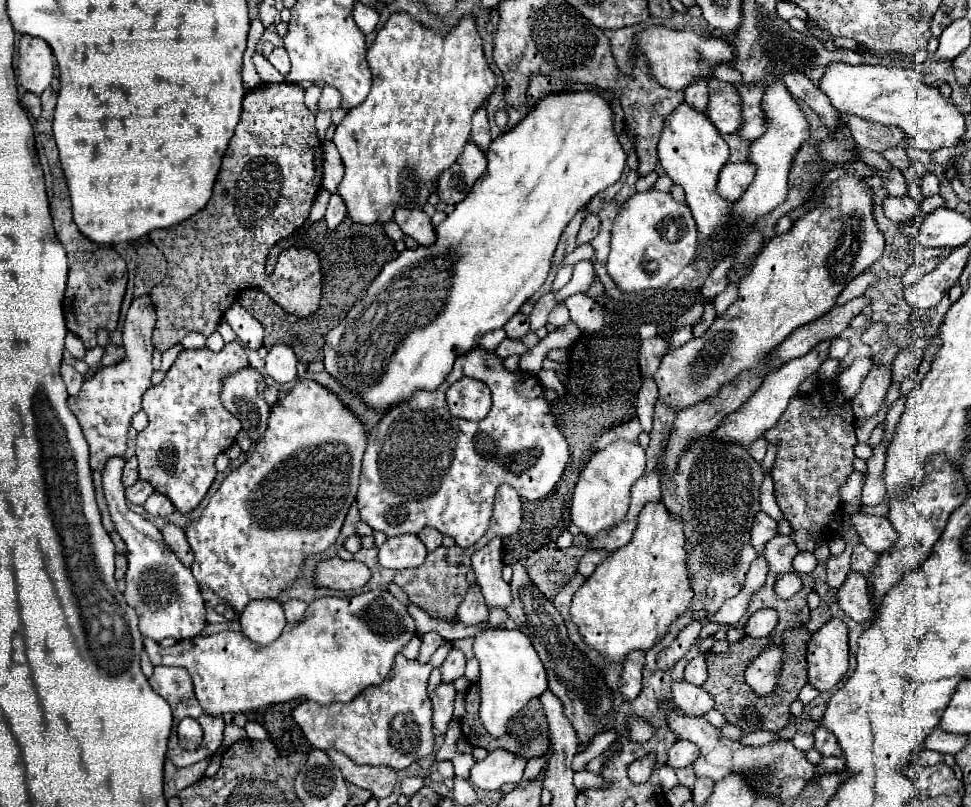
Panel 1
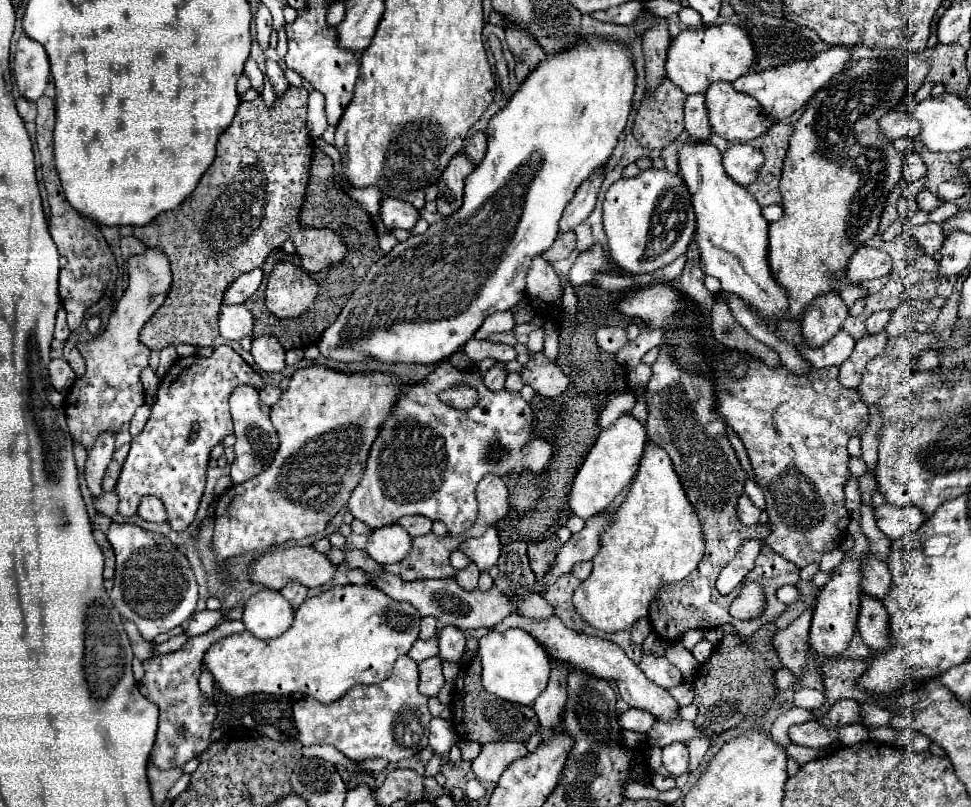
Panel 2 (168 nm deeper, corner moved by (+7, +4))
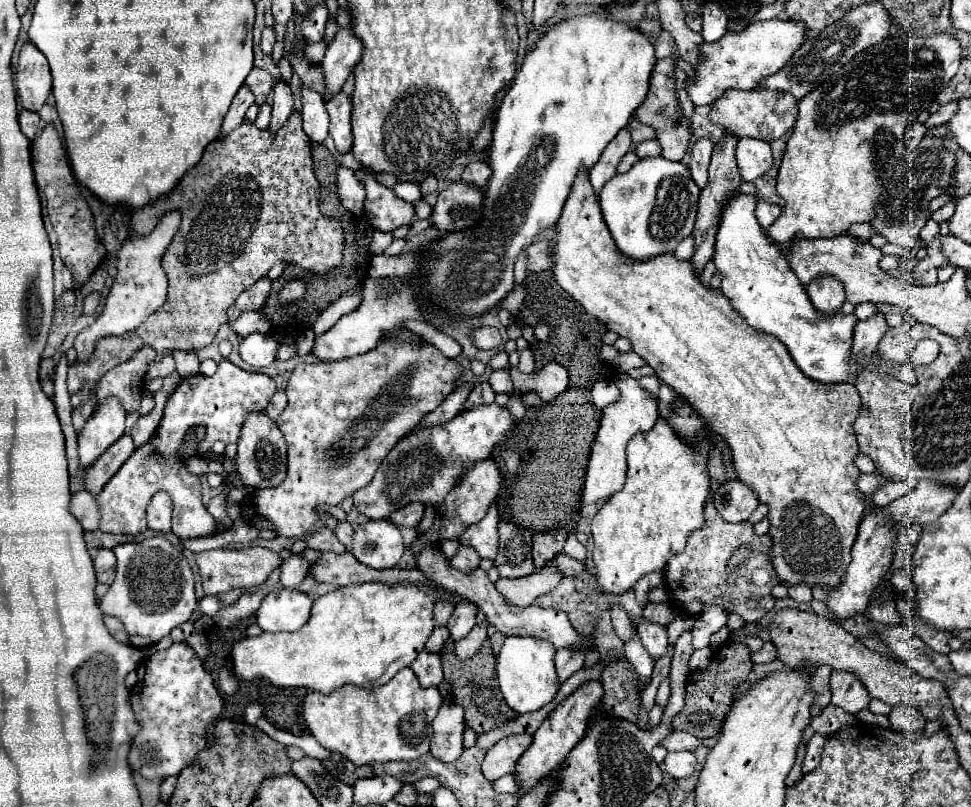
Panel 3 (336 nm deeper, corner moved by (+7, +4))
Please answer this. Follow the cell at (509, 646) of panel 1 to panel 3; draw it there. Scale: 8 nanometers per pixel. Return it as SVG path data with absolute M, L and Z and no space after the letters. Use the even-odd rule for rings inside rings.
M508 636L504 640L496 656L496 680L506 704L514 712L518 714L534 712L546 706L548 702L552 702L552 698L558 692L558 680L554 672L554 654L556 650L546 640L536 640L530 636Z

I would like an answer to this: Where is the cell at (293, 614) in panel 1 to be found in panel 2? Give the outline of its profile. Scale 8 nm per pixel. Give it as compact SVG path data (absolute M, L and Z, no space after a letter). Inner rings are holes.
M290 582L290 584L286 584L280 592L282 592L282 596L292 604L292 608L298 608L298 606L306 600L306 592L308 592L308 588L306 588L304 584Z

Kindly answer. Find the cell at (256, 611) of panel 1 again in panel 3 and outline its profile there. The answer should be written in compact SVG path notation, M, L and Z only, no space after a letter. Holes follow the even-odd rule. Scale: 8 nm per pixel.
M282 588L262 600L256 612L256 624L264 632L296 632L306 624L310 608L312 600L308 594Z

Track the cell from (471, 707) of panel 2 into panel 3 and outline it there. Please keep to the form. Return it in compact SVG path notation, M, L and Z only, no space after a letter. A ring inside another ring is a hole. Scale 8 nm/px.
M448 640L446 648L442 650L442 666L444 666L444 678L450 682L452 686L452 694L454 694L454 702L460 704L464 708L464 720L466 726L472 728L476 734L486 734L496 726L502 726L508 720L514 720L518 714L514 710L508 708L508 704L504 702L502 694L496 690L496 676L494 676L494 664L496 658L492 654L492 646L488 640L484 640L482 648L478 650L478 654L468 660L468 662L460 662L454 654L454 642Z

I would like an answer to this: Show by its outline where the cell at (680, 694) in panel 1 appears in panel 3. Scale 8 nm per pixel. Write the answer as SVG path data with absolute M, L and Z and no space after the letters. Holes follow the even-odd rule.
M640 620L638 622L638 636L640 636L644 648L648 650L650 658L654 662L658 662L660 658L666 656L666 652L668 652L668 640L666 640L666 628L664 626Z

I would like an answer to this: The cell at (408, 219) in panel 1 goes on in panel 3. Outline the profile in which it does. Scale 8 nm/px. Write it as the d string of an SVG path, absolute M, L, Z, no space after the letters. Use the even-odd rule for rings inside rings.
M356 172L356 178L366 186L364 212L376 230L392 232L398 226L412 222L414 206L394 196L390 188L378 184L372 172Z

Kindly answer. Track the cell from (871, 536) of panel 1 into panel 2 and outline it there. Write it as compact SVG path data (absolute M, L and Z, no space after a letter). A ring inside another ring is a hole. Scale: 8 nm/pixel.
M888 502L878 506L874 510L874 516L876 516L878 528L890 540L898 540L900 536L906 536L908 532L918 530L920 524L926 520L926 514L920 508L916 508L916 506L898 508L898 506L888 504Z

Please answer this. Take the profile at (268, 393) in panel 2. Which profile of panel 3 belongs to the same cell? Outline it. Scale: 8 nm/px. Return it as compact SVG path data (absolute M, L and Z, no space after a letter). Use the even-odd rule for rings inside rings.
M278 388L278 390L274 392L274 396L272 396L272 400L268 402L268 406L266 406L264 412L266 412L272 420L278 420L278 416L282 414L284 408L286 408L286 394L284 394L282 388Z

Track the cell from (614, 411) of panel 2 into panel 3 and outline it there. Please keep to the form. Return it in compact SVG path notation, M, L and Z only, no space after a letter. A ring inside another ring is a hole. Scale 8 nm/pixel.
M596 382L592 388L592 402L598 410L606 408L608 404L616 402L620 398L620 390L612 382Z

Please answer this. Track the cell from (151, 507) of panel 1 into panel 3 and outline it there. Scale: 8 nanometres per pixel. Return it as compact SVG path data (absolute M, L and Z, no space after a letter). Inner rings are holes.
M158 492L152 496L148 508L146 508L146 520L148 528L158 532L170 530L170 518L172 518L172 502L166 492Z

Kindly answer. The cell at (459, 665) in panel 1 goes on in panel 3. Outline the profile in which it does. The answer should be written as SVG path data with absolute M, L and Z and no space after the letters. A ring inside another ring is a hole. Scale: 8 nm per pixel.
M462 602L454 608L454 614L448 620L448 630L450 630L450 638L454 642L462 640L464 636L468 636L468 632L474 628L474 616L476 616L478 608L472 602Z

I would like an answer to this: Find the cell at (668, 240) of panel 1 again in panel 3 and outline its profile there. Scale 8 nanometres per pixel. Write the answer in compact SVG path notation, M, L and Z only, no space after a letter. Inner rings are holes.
M662 156L658 158L644 158L638 160L628 174L616 174L610 182L604 184L600 192L600 206L606 220L606 226L618 246L618 250L632 258L632 260L650 260L660 254L670 254L676 250L676 246L692 234L694 220L696 220L696 208L698 208L698 196L700 188L692 180L688 168L682 162L670 162Z

